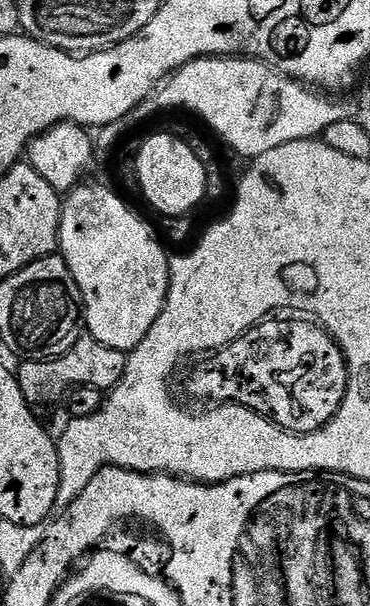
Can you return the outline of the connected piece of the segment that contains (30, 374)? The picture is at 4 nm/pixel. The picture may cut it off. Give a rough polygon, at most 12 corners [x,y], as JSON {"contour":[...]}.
{"contour":[[89,334],[65,354],[17,368],[28,404],[55,404],[72,388],[110,390],[128,353]]}

